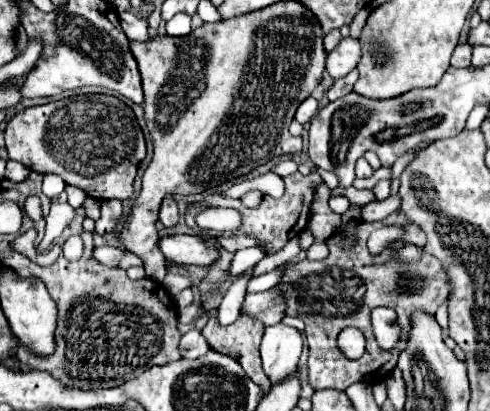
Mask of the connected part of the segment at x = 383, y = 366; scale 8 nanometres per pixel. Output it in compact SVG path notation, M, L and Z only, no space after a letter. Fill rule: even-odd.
M395 211L389 217L367 223L363 221L359 227L359 241L357 249L345 253L345 249L337 249L333 241L329 241L329 257L323 261L309 261L303 259L295 267L289 267L283 275L283 281L277 285L285 289L287 297L287 315L299 315L305 321L305 335L309 341L309 383L315 389L337 389L345 391L349 385L363 381L363 383L377 383L383 381L397 365L399 353L406 349L408 333L411 331L411 315L415 311L425 311L435 315L437 307L449 295L449 277L433 255L423 253L415 263L403 263L393 259L393 251L385 249L381 255L373 257L367 249L367 237L371 231L385 227L385 225L403 225L405 227L405 243L425 245L425 233L411 223L403 211ZM375 307L391 307L397 311L397 322L401 327L401 339L393 351L381 351L375 343L373 329L371 329L371 309ZM345 327L357 327L363 331L367 339L367 347L361 359L345 359L337 345L337 335Z

